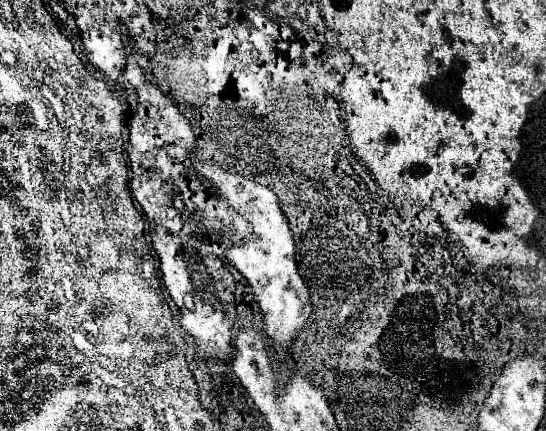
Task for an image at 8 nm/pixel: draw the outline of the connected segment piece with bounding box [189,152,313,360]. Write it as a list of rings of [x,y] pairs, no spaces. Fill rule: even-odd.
[[[193,152],[189,159],[193,164],[195,174],[199,178],[207,178],[219,190],[219,194],[231,204],[231,208],[235,208],[241,216],[247,218],[247,222],[253,226],[253,232],[259,236],[255,242],[229,248],[225,252],[225,256],[251,284],[255,300],[261,308],[261,314],[265,316],[267,334],[275,342],[273,346],[277,350],[277,360],[283,360],[285,352],[291,344],[291,338],[295,338],[295,334],[299,334],[299,330],[305,324],[305,318],[309,318],[313,306],[309,302],[309,292],[305,290],[305,284],[303,284],[301,276],[297,274],[295,242],[293,242],[289,222],[279,208],[279,198],[273,190],[257,184],[253,178],[247,178],[241,172],[237,174],[233,170],[221,170],[213,162],[201,162]]]

